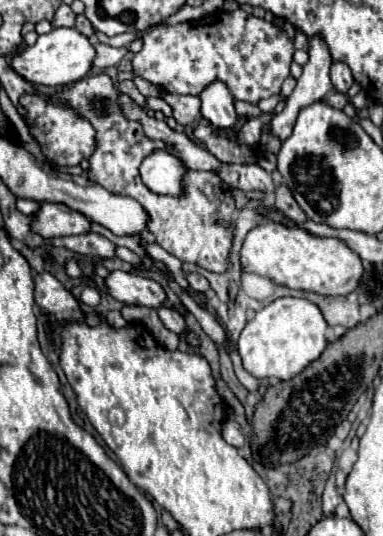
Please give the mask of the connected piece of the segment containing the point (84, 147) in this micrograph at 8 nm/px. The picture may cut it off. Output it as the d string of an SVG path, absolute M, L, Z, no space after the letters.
M25 94L19 98L19 102L27 108L27 118L31 120L33 128L31 134L39 140L43 152L53 160L53 164L63 164L63 166L75 166L83 158L89 158L91 152L95 150L95 130L87 120L75 116L71 108L63 104L51 104L47 98L39 98L33 94Z

